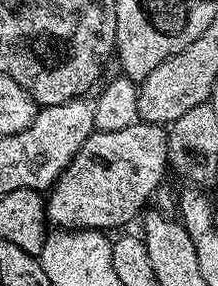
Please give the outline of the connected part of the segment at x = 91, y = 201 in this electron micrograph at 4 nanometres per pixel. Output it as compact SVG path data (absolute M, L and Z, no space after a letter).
M136 122L125 130L96 131L77 150L73 162L66 168L49 189L46 197L47 219L56 229L97 228L100 230L123 230L131 219L138 217L148 207L147 199L159 188L163 175L169 172L168 129L162 124Z

